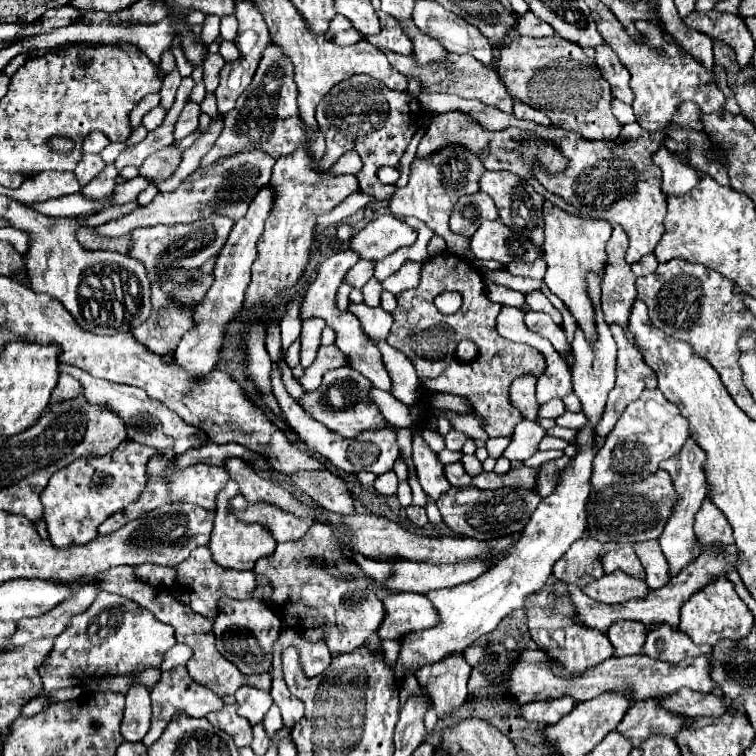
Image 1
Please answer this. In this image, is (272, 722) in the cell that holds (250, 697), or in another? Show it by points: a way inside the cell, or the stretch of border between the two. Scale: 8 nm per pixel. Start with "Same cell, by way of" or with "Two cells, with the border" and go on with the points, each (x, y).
Two cells, with the border (262, 723), (262, 721), (265, 719), (266, 713), (269, 711), (269, 708), (274, 703)

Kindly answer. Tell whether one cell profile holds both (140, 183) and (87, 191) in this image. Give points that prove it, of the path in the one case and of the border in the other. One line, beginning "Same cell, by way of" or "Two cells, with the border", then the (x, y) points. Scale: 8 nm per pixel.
Two cells, with the border (110, 197), (110, 195), (112, 195), (113, 193), (113, 190), (115, 189), (116, 183), (119, 181)

